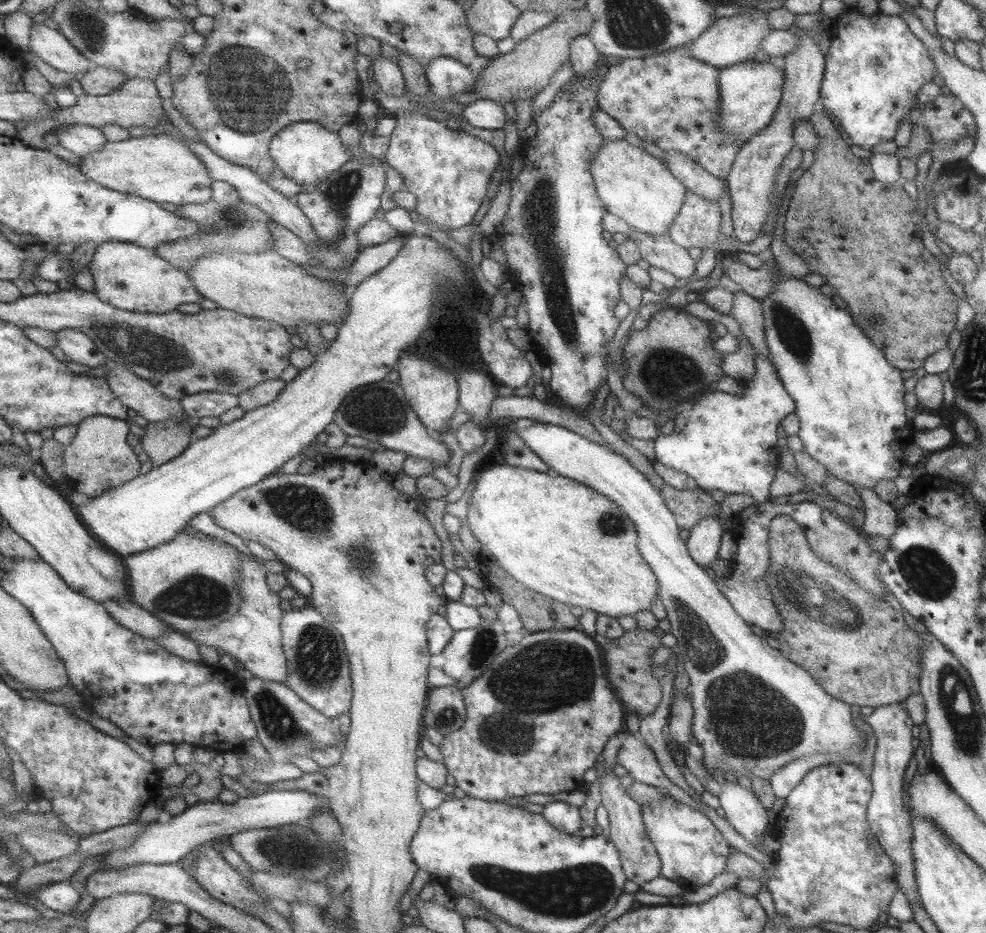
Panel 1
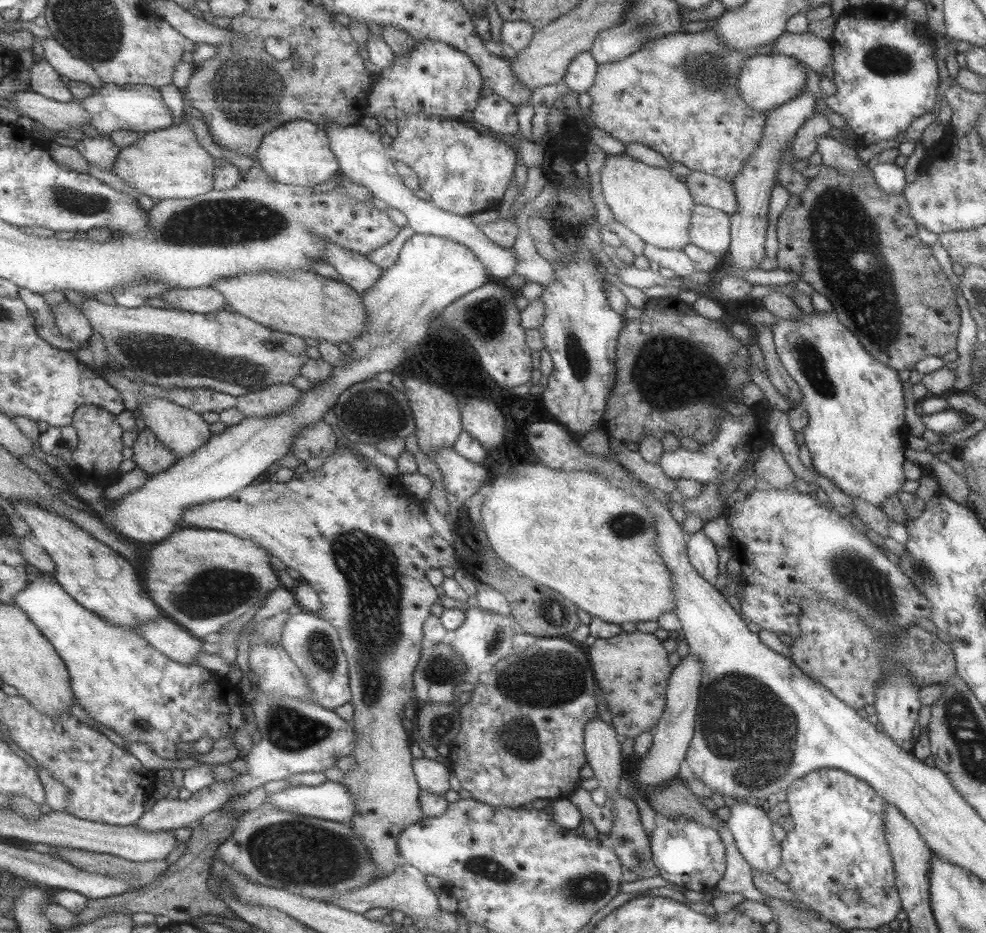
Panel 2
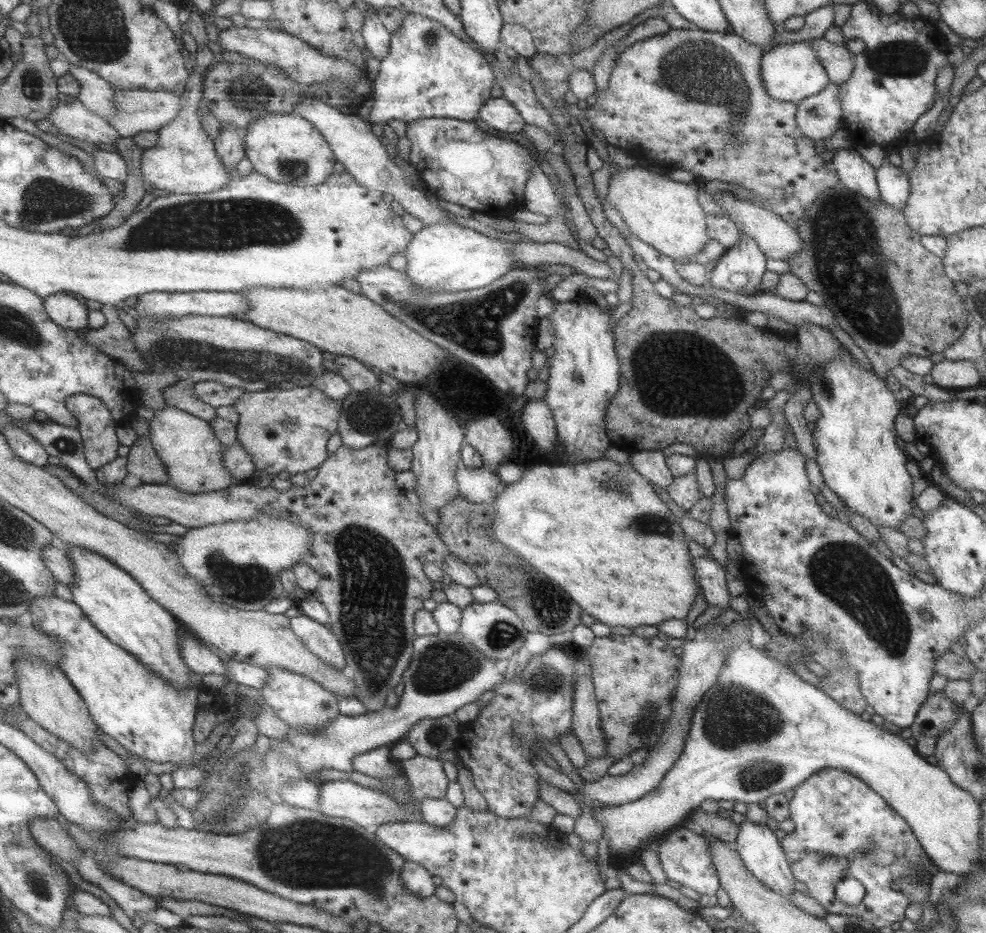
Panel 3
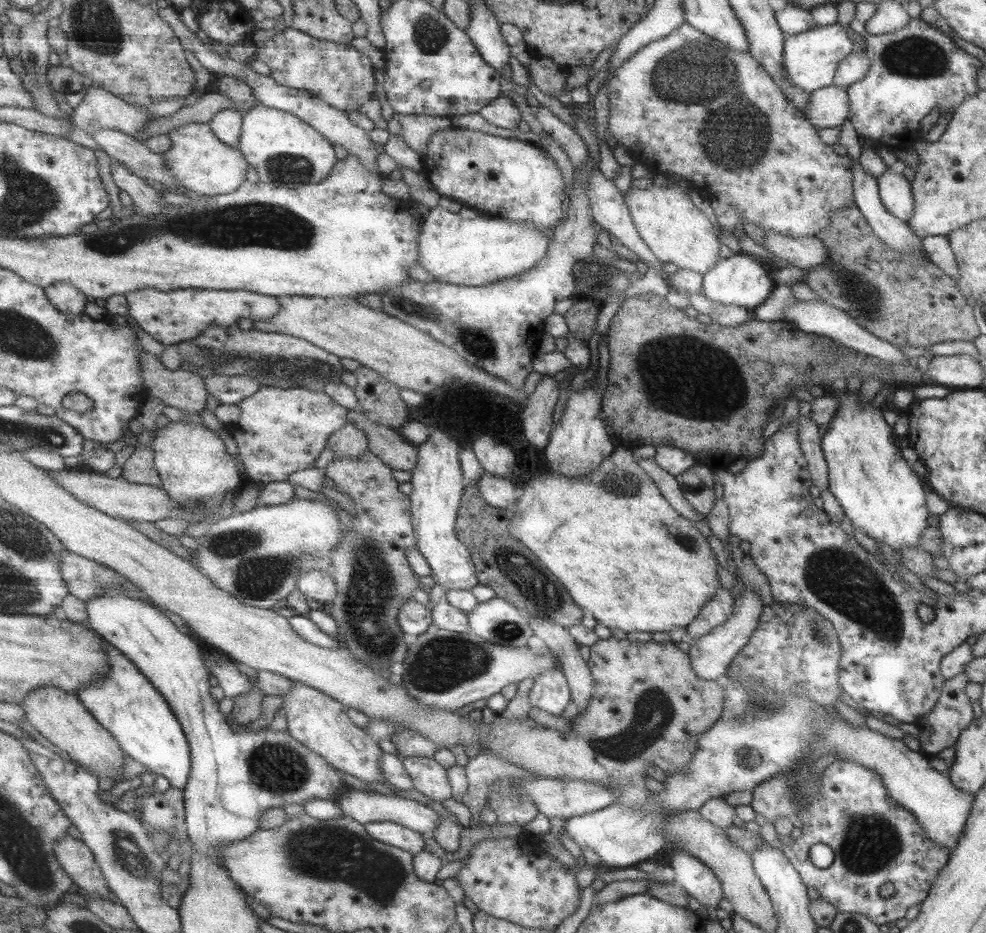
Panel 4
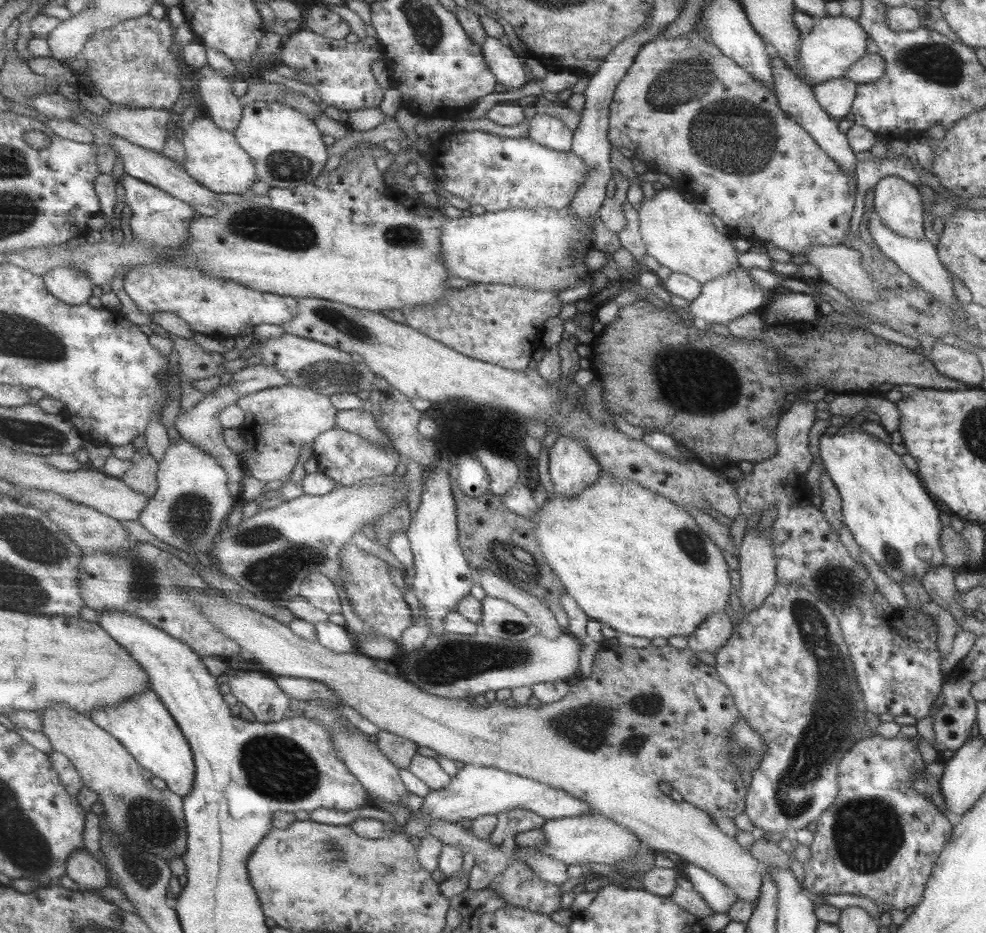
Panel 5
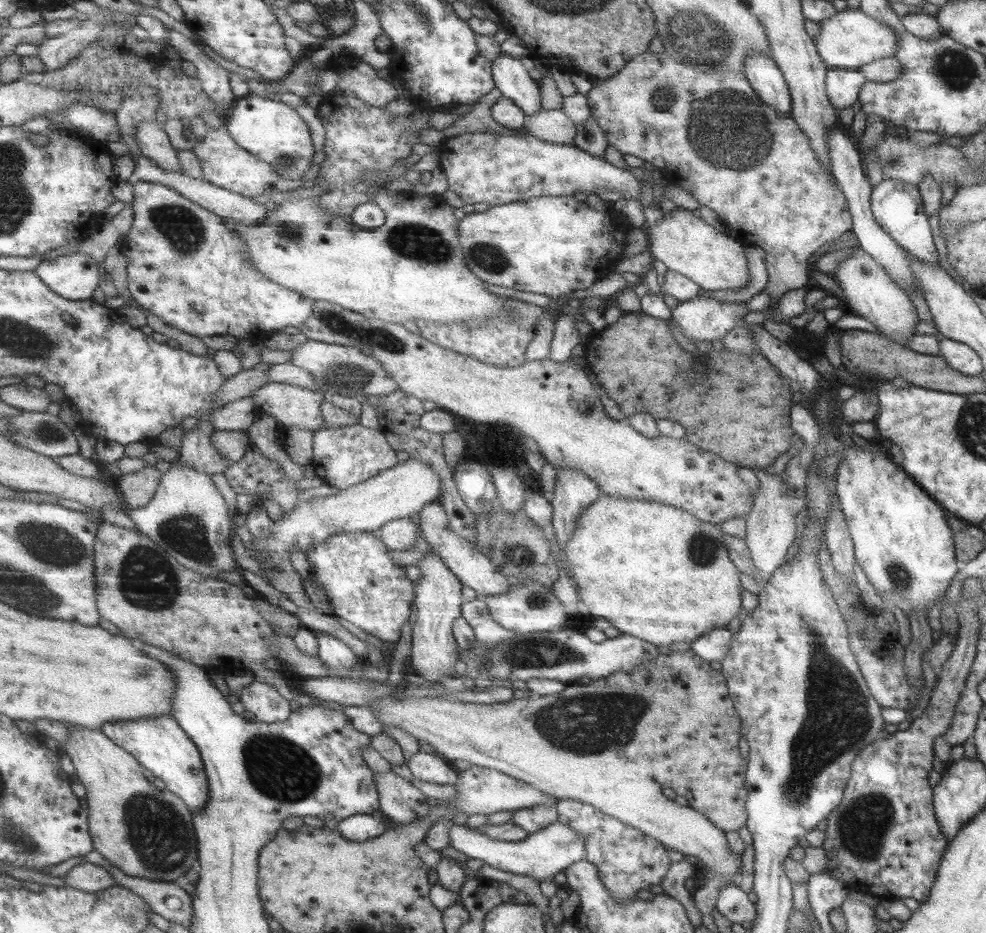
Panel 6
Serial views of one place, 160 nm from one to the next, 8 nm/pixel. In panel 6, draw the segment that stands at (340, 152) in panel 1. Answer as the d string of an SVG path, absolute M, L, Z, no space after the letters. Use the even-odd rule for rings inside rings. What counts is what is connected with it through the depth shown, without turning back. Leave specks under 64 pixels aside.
M253 94L239 98L226 120L226 127L243 148L272 164L283 179L300 180L311 168L316 150L310 126L295 108L283 102Z

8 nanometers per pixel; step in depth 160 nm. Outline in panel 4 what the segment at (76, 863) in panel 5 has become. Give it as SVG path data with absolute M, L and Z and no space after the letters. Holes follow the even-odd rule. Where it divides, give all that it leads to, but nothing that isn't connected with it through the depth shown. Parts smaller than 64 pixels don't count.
M65 835L55 843L55 850L63 868L74 880L75 886L120 903L119 897L109 888L108 880L94 852L83 839Z

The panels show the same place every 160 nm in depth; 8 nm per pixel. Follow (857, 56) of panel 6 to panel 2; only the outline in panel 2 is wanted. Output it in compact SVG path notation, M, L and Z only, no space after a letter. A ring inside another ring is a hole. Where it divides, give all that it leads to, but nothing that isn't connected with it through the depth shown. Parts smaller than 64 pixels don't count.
M759 50L744 60L736 77L736 88L741 102L755 111L769 112L799 95L805 88L805 68L792 56Z

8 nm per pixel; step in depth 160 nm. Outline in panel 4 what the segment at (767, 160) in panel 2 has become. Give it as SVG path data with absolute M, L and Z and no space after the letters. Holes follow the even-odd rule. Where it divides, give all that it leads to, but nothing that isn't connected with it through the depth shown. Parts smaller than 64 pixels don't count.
M740 252L727 258L720 258L711 270L702 274L702 293L705 298L721 304L731 304L752 310L761 304L769 296L775 286L772 278L769 278L767 270L762 262L752 255Z

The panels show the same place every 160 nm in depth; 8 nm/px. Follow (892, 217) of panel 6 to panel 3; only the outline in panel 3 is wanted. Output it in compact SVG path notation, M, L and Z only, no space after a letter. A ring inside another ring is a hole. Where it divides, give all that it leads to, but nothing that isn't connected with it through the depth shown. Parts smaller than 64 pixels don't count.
M885 162L875 169L875 178L880 200L902 211L910 191L908 174L901 167L895 167Z

